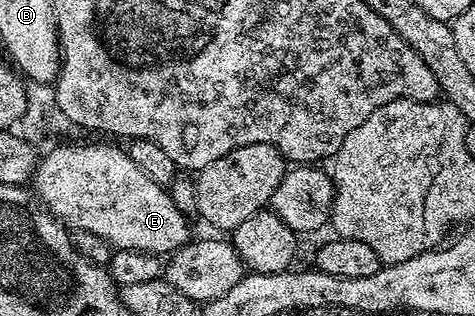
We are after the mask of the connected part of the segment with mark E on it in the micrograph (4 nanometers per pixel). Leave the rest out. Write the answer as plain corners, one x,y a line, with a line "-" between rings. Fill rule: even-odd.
83,143
80,147
55,147
44,159
42,156
36,162
34,183
33,191
39,202
64,227
76,227
76,232
95,234
112,248
143,251
145,254
167,257
188,242
189,220
170,199
168,188
153,181
153,177
141,173
141,169
133,165
133,161
122,146
106,147
103,143

